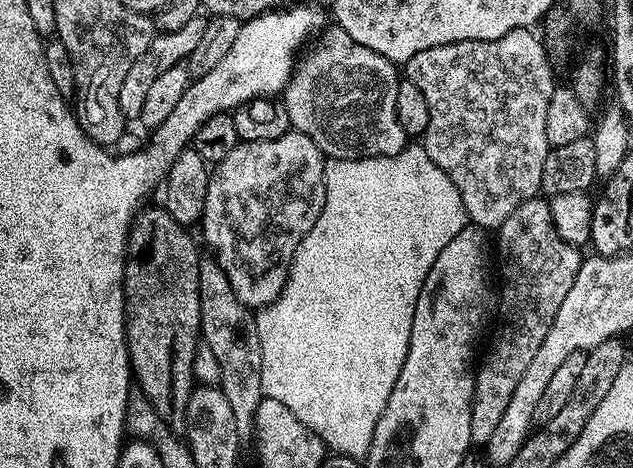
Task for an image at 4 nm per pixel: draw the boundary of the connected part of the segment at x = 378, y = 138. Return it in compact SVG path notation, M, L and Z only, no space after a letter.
M339 28L325 36L318 50L297 69L282 94L282 101L291 129L300 130L320 149L321 154L333 158L367 158L385 153L384 142L397 142L397 147L409 145L410 135L398 124L398 88L401 79L398 70L387 58L378 56L370 48L350 40Z

